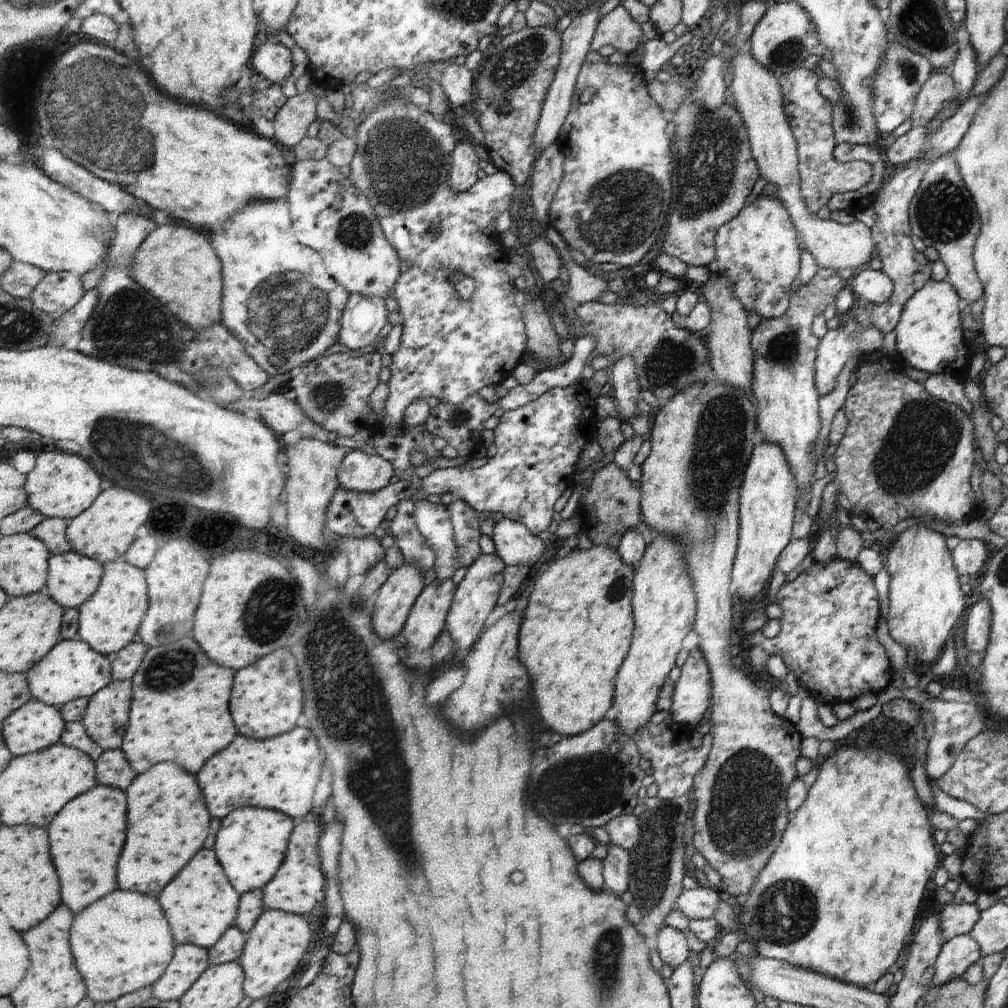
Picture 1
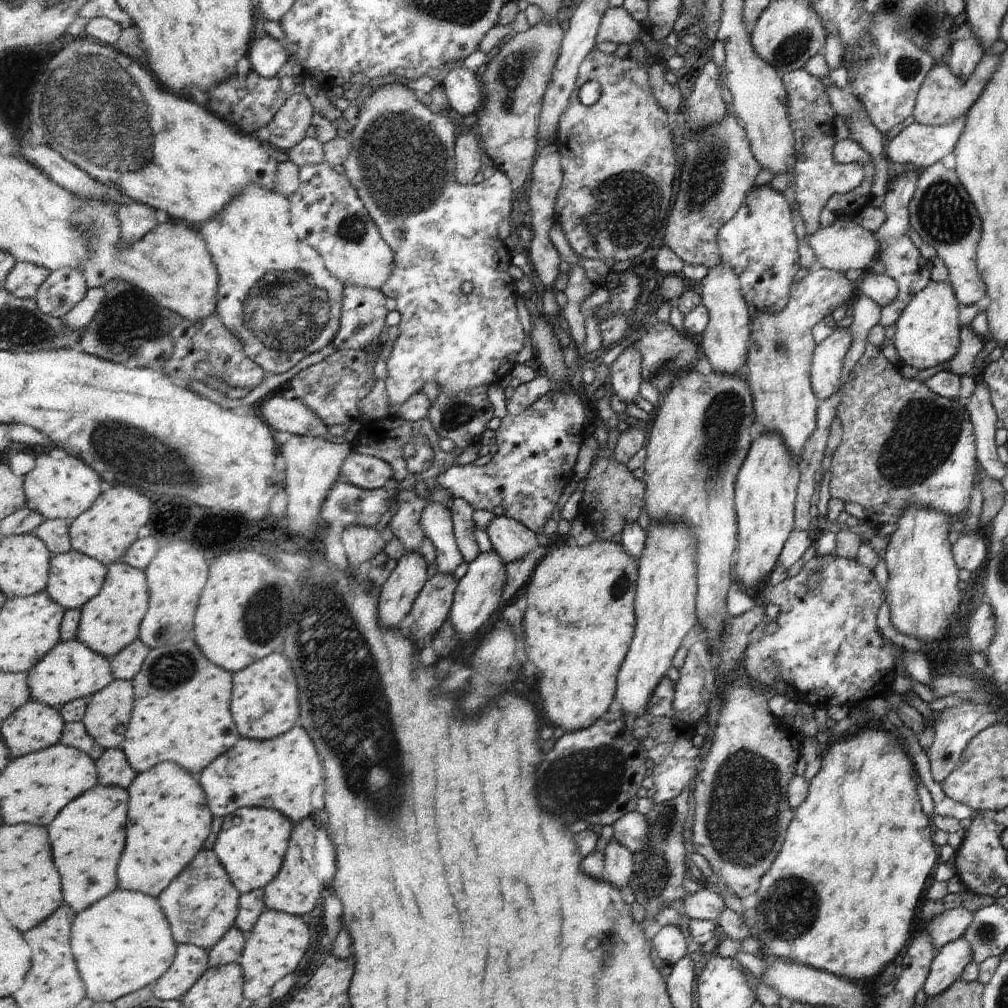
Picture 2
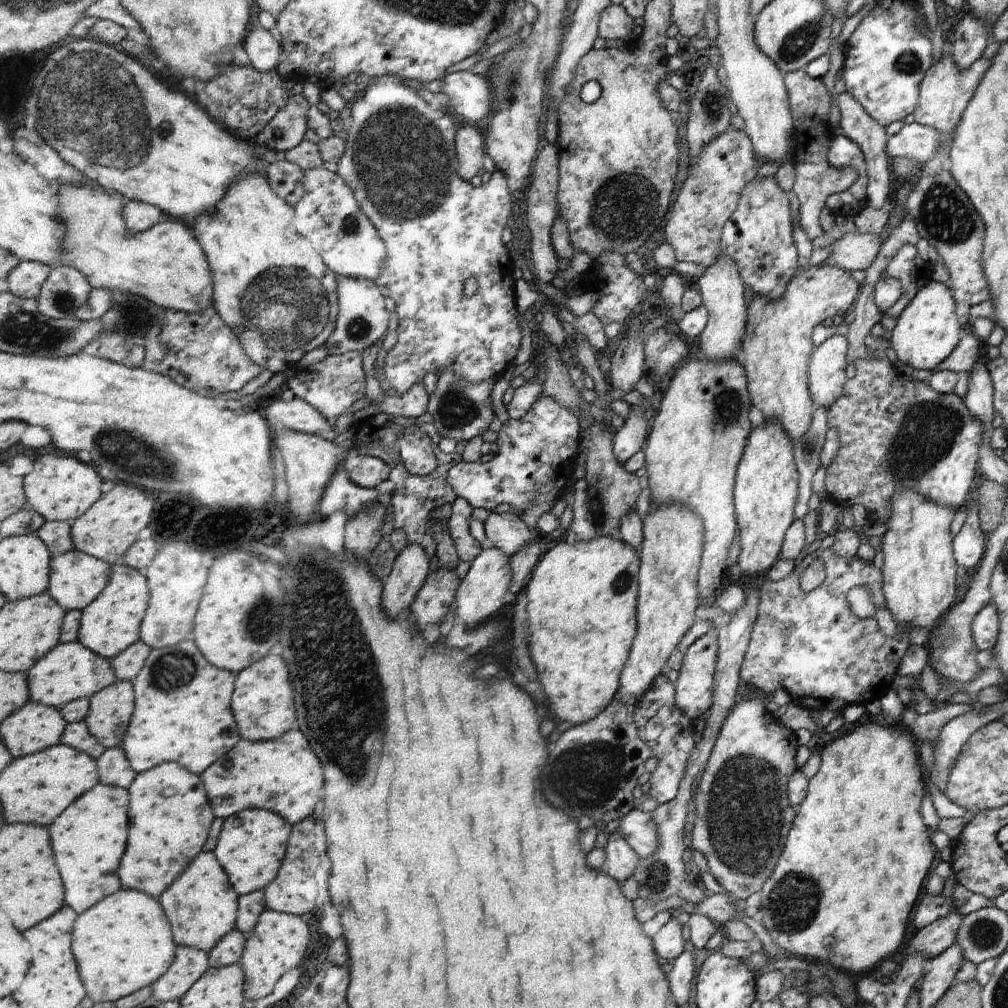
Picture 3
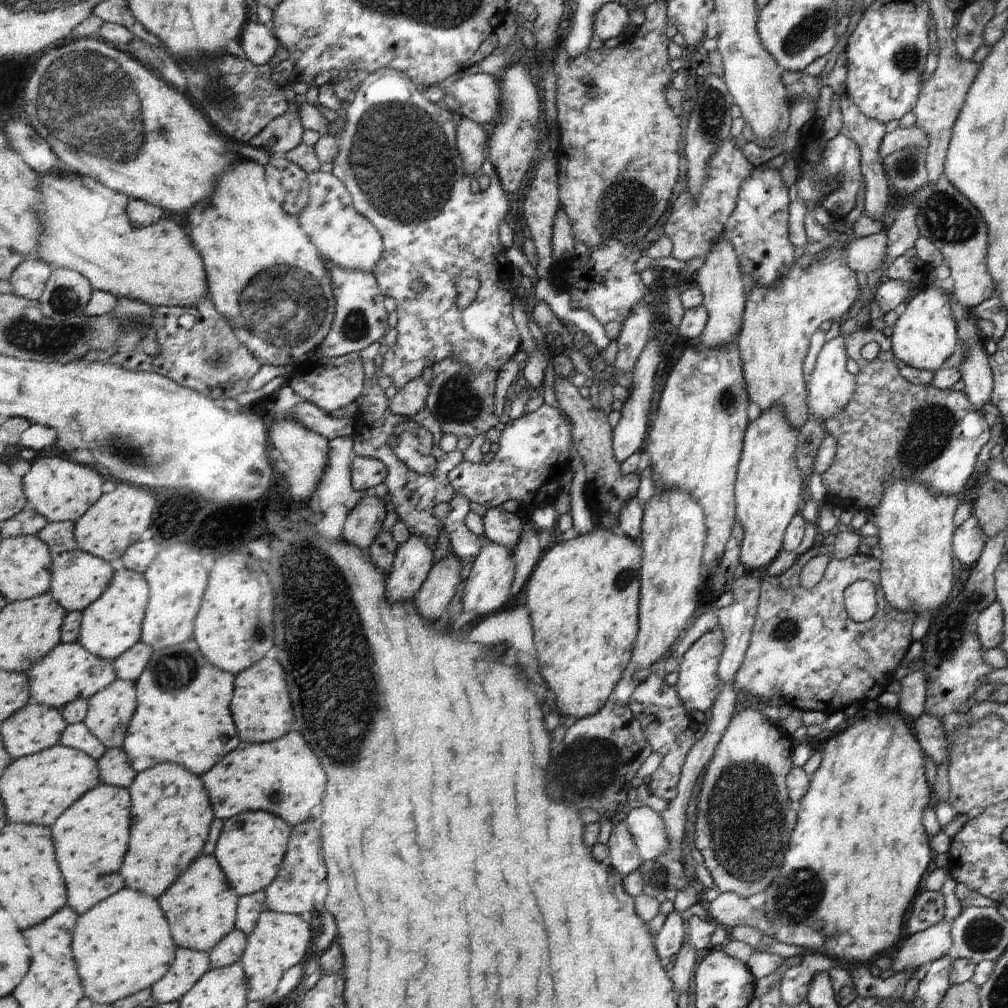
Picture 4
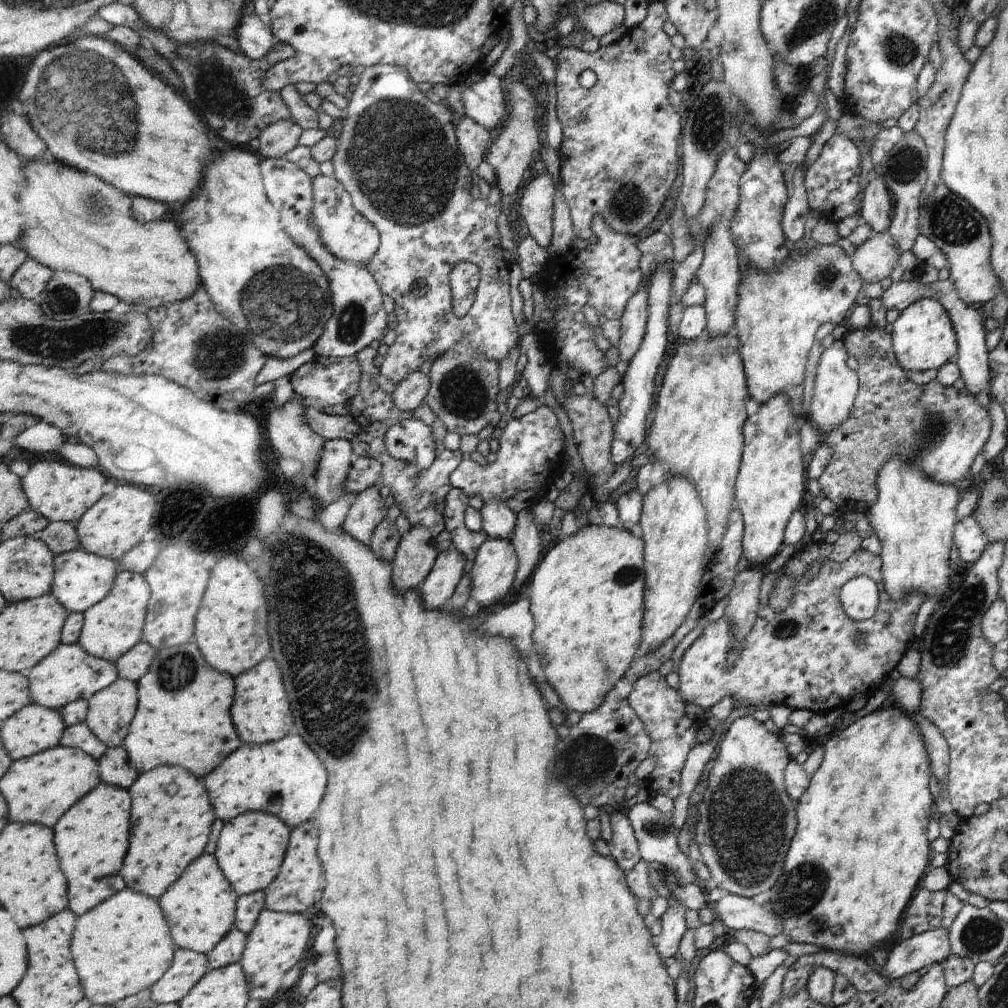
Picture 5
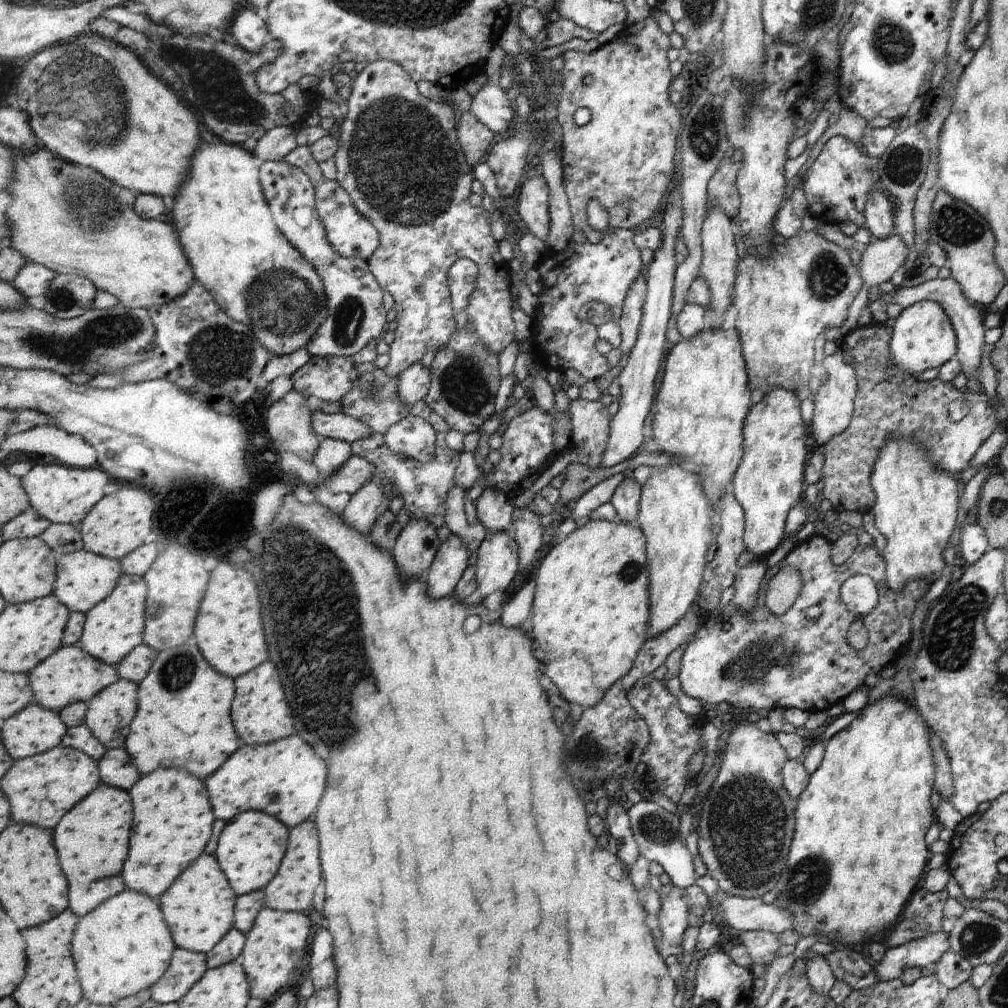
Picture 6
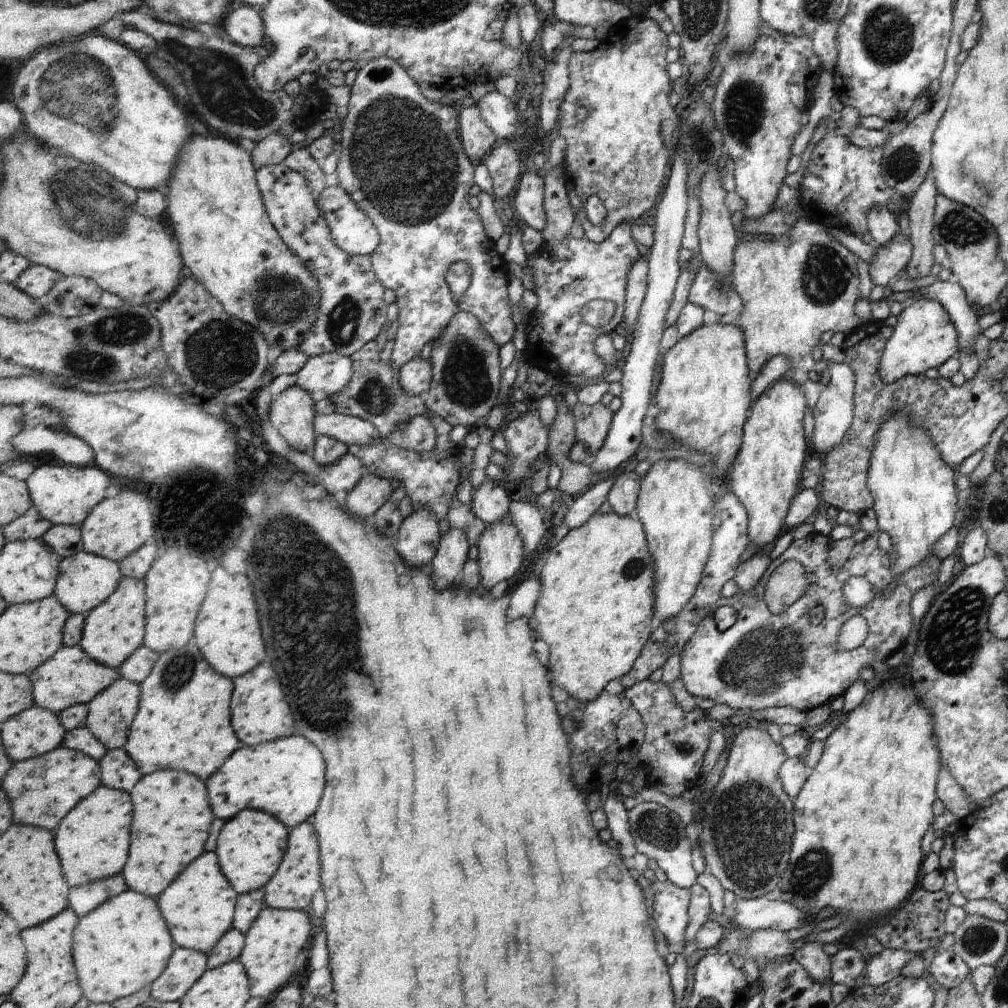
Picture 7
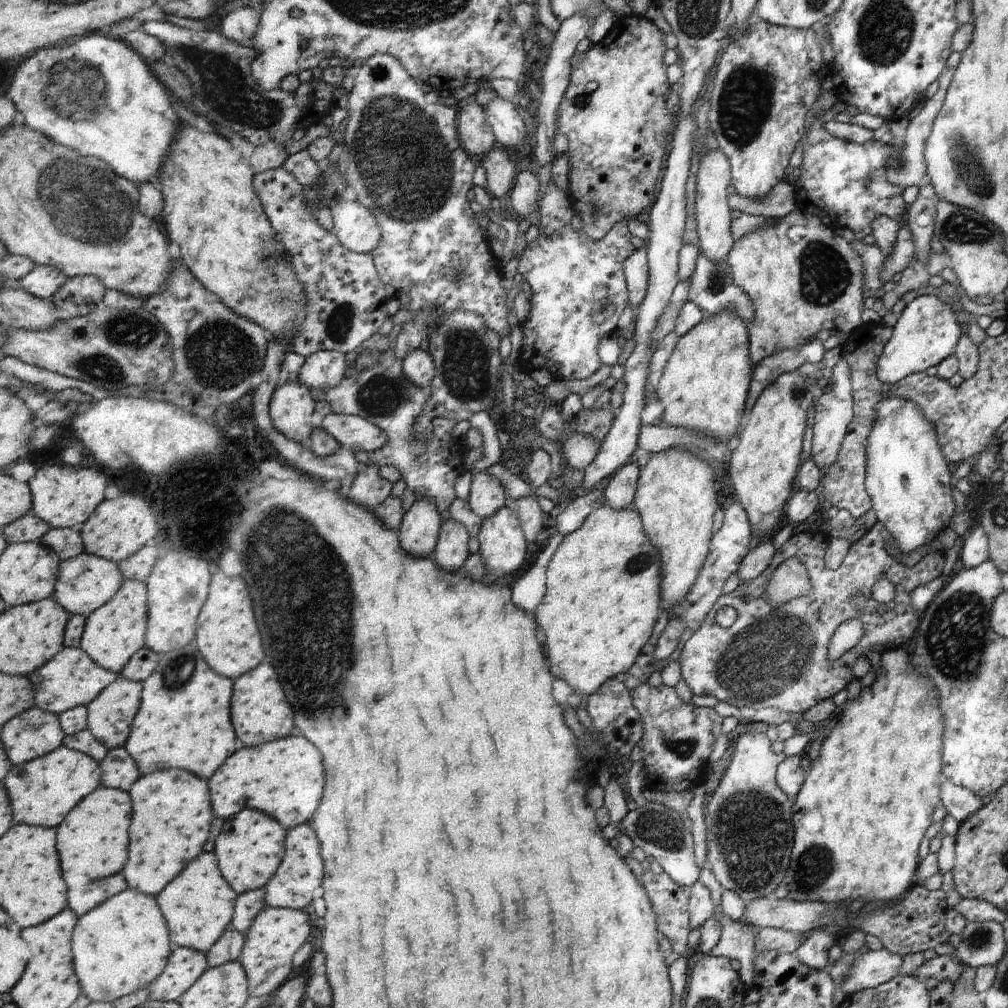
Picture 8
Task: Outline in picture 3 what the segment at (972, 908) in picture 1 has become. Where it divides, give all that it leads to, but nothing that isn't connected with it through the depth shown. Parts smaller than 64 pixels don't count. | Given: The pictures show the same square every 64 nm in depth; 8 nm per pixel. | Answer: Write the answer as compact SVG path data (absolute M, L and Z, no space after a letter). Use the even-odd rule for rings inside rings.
M956 911L954 914L948 913L930 926L921 928L910 940L910 946L902 961L914 952L924 954L930 960L940 956L944 950L950 948L950 945L956 943L956 932L958 932L958 926L962 924L962 920L964 920L964 915Z

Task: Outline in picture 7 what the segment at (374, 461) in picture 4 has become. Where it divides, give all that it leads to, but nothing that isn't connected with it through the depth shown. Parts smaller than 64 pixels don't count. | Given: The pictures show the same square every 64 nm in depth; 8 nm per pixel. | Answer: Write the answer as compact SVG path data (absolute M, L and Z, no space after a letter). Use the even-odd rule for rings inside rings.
M290 445L287 452L290 461L298 466L310 481L325 484L332 495L337 495L338 492L352 492L368 473L367 464L352 453L346 454L344 458L338 458L336 464L323 466L318 464L314 456L296 450L294 446Z

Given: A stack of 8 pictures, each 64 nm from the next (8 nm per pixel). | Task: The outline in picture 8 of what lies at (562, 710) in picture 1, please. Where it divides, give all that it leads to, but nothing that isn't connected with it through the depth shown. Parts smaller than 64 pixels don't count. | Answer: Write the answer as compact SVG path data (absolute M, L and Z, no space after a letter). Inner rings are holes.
M606 504L598 510L594 510L590 514L590 518L586 520L586 524L580 530L565 536L564 540L559 545L555 555L553 556L550 564L547 566L548 574L548 592L544 604L538 608L538 624L542 624L546 636L548 636L548 648L550 648L550 658L554 664L558 664L562 668L562 674L564 674L564 680L576 688L580 694L586 694L590 697L596 694L600 688L604 687L609 680L619 677L632 670L632 667L637 663L638 657L642 654L642 648L650 642L652 634L654 634L654 628L658 624L658 619L662 610L665 608L665 592L663 591L662 580L665 576L662 576L663 562L662 562L662 550L658 548L656 544L650 540L649 534L646 532L645 521L642 518L642 514L638 508L626 508L621 510L614 508L613 505Z

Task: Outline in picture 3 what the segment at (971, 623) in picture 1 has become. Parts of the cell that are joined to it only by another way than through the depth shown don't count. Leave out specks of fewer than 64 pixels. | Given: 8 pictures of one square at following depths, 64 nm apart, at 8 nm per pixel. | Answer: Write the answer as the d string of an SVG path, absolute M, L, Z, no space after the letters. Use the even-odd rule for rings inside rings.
M988 603L976 614L972 621L971 632L978 651L990 651L996 646L1000 634L1000 616L994 604Z

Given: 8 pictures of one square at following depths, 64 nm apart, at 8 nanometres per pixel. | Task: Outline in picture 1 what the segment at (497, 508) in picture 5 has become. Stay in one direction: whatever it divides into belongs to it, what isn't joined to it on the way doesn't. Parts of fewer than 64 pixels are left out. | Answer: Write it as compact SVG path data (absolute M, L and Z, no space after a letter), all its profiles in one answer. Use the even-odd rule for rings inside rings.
M505 517L496 523L492 538L496 543L498 554L507 566L520 564L534 566L548 550L546 542L524 523Z

